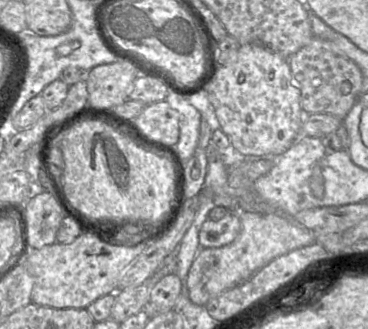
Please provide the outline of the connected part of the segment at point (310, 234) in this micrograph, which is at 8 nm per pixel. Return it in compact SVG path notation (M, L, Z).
M240 212L241 229L237 238L223 247L200 248L187 276L188 296L200 306L224 291L249 279L274 258L314 243L314 232L282 213L261 215Z

